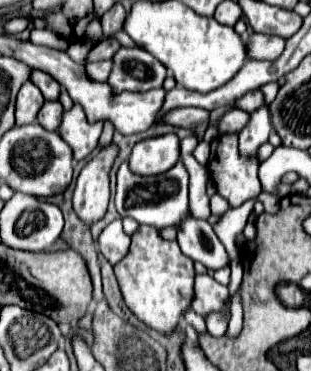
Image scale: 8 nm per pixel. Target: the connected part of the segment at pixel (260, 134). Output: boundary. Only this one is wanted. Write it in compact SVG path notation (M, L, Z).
M263 106L263 110L251 112L251 122L239 132L239 150L245 156L255 156L257 148L267 142L271 134L271 122L269 122L269 110Z

